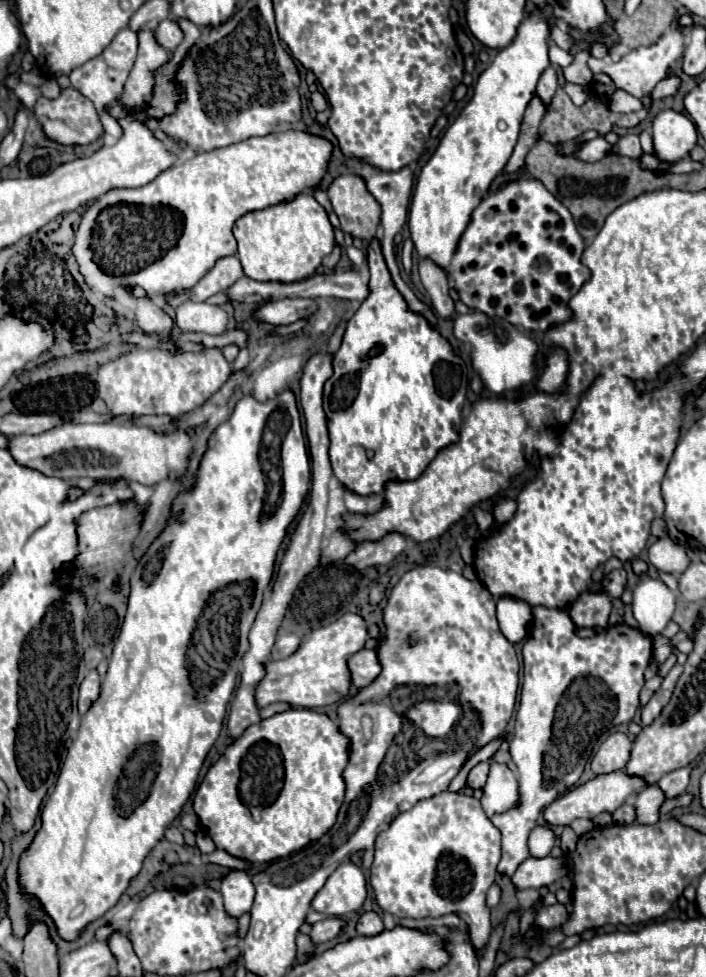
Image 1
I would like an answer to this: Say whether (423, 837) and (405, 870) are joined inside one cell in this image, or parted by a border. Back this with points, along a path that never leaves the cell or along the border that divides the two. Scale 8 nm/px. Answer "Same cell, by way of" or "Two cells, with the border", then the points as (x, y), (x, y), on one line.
Same cell, by way of (414, 861)

